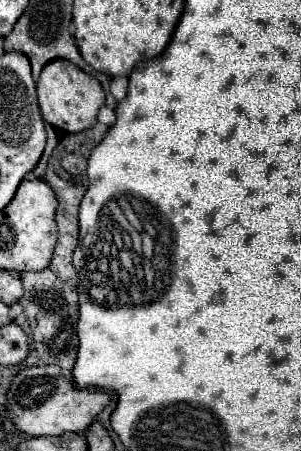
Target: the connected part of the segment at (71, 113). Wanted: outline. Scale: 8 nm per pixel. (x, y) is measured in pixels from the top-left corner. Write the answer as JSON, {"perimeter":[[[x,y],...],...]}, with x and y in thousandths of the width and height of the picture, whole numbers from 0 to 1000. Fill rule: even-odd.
{"perimeter":[[[183,131],[143,149],[123,175],[123,215],[130,215],[130,242],[143,264],[223,295],[262,295],[316,277],[322,246],[349,228],[349,206],[336,184],[223,131]]]}

